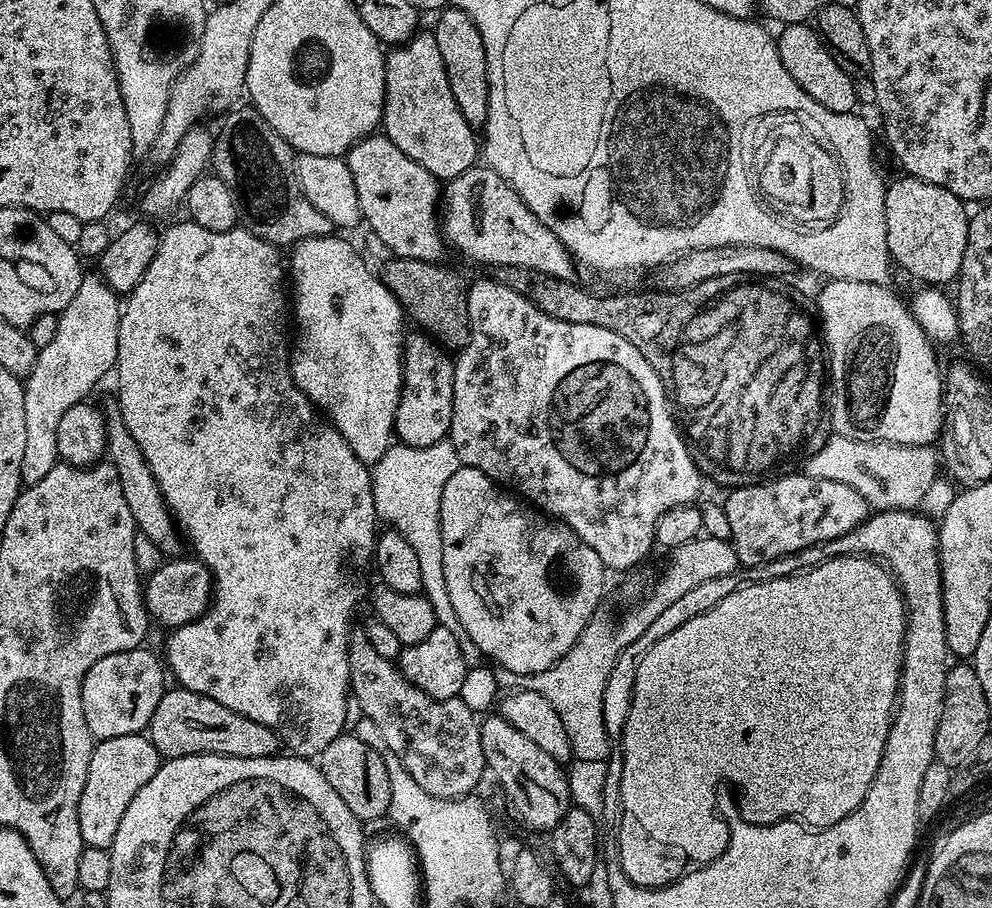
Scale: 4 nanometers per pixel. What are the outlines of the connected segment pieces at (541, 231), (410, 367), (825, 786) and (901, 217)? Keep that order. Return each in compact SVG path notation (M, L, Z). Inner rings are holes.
M474 166L443 185L442 231L451 247L453 244L462 255L473 256L480 264L496 264L497 269L526 266L559 280L573 279L574 257L568 247L532 213L530 206L526 206L524 199L508 185L506 178L490 167Z
M419 330L409 331L403 345L404 389L396 411L394 436L411 448L429 448L445 440L452 430L454 360L431 336Z
M853 554L824 560L799 574L751 583L741 583L734 594L726 594L726 598L722 598L718 606L710 606L706 614L698 614L682 622L678 630L670 630L670 634L654 642L654 646L650 646L650 650L646 650L638 662L634 698L630 702L630 714L624 723L622 737L624 762L618 841L622 870L630 882L643 888L662 888L665 884L672 884L684 875L689 866L714 862L714 858L727 850L728 822L718 811L716 796L720 780L729 780L744 788L742 812L745 817L758 818L761 824L774 824L777 820L795 818L819 830L842 822L842 818L849 816L866 798L878 774L878 766L886 750L886 738L890 734L892 718L898 707L902 683L900 669L904 667L904 632L908 628L906 601L900 585L896 583L896 577L879 559Z
M904 174L901 180L889 183L886 187L886 242L893 261L900 264L916 280L924 280L928 286L945 286L957 279L962 266L962 254L966 254L969 213L964 213L965 201L959 200L950 190L922 182L918 178Z

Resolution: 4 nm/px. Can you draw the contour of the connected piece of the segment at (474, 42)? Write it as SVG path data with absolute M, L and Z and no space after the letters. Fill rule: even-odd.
M445 7L436 18L434 35L438 42L438 50L442 54L442 66L446 70L446 78L450 82L450 94L454 94L454 102L458 102L462 118L466 118L471 128L483 129L490 114L490 86L486 66L486 46L482 42L482 34L478 34L478 26L470 22L470 14L457 8Z

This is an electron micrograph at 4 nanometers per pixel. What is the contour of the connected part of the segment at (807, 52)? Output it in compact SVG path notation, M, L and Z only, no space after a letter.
M808 22L785 24L779 31L780 36L778 32L776 40L778 54L782 58L782 66L786 66L787 72L790 73L790 78L794 78L794 82L798 82L798 86L802 86L802 90L806 90L806 94L814 98L814 102L826 106L826 110L841 114L851 113L855 109L852 107L857 107L858 104L856 80L846 74L846 70L842 70L838 62L834 62L834 58L830 58L830 50L826 50L824 40L815 27Z

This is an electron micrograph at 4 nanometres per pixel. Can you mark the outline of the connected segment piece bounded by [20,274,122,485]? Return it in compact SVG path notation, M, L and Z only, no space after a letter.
M85 275L78 286L78 294L70 298L70 306L58 315L58 334L50 346L42 346L36 354L31 372L23 381L24 409L26 410L26 450L22 450L21 481L37 484L60 460L58 450L58 422L62 414L75 404L89 399L96 383L111 373L118 358L118 326L120 325L121 297L108 287L99 275Z

